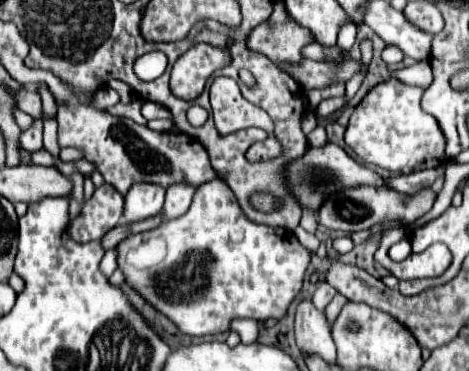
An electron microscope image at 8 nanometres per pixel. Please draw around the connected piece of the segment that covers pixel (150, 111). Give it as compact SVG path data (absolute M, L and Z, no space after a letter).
M144 102L142 104L142 116L146 120L154 120L154 118L172 118L168 110L164 110L160 104L150 104L150 102Z

